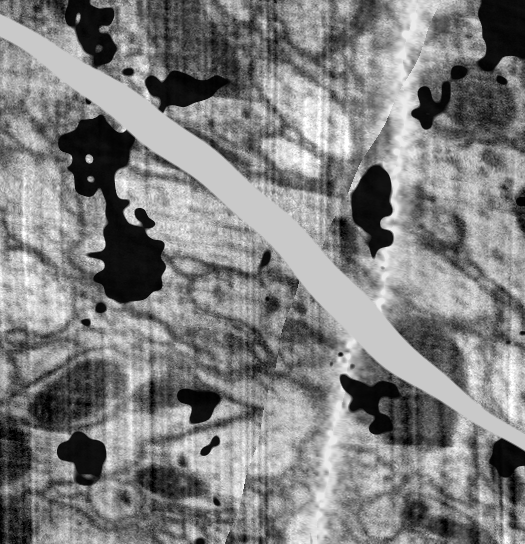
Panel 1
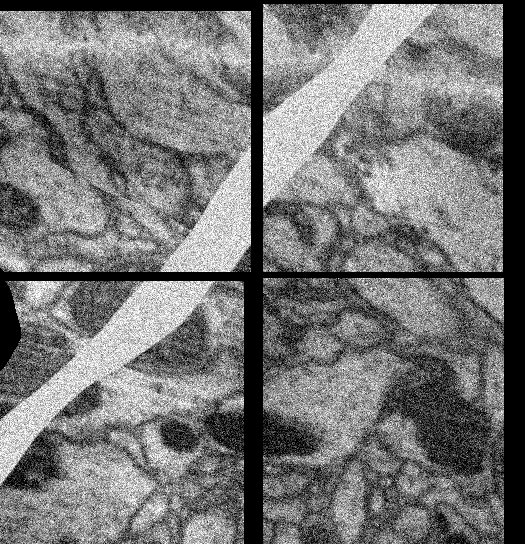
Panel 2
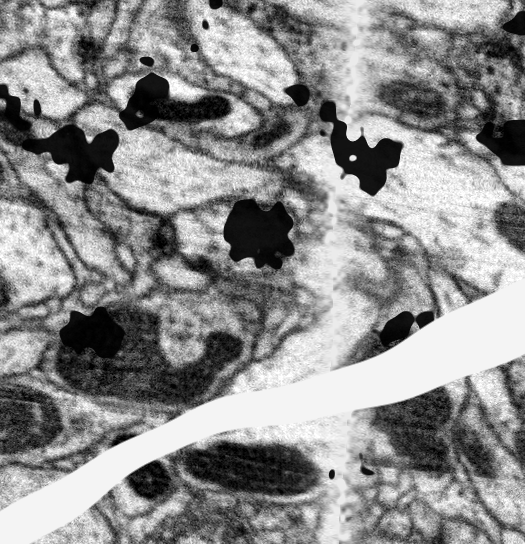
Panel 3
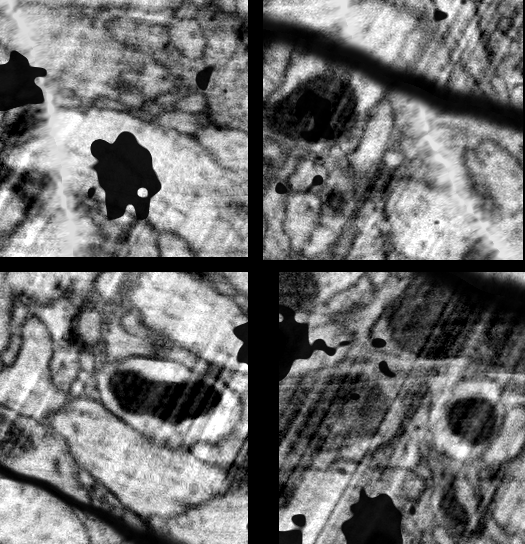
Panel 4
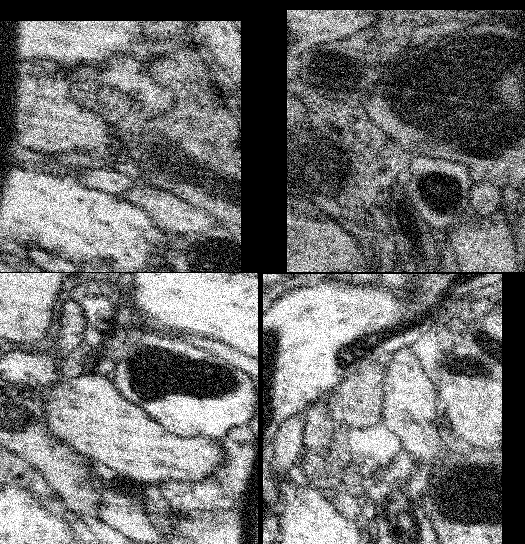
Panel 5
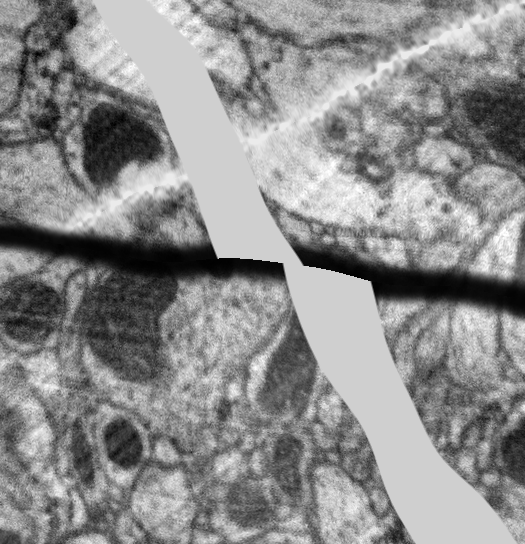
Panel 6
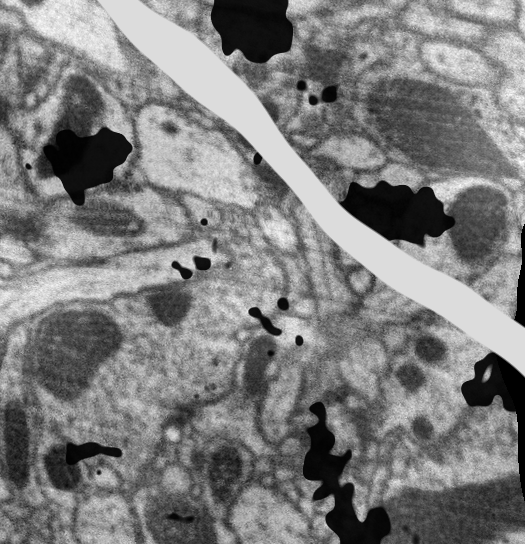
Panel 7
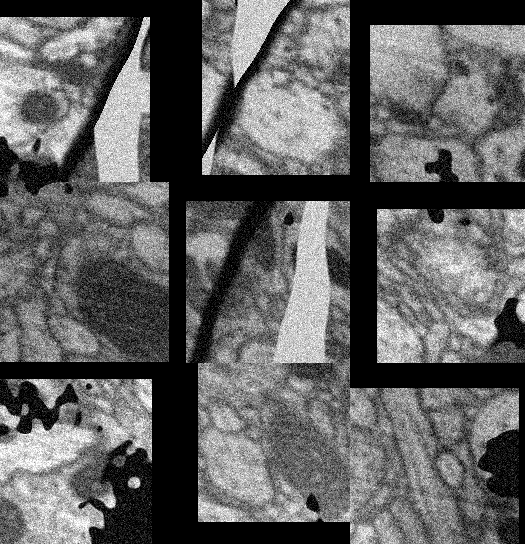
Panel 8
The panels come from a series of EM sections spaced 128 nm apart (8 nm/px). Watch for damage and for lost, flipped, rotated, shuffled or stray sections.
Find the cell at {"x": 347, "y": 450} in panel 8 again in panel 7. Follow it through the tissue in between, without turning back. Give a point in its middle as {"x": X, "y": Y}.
{"x": 274, "y": 535}

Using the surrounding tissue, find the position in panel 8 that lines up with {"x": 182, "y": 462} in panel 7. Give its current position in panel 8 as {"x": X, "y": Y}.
{"x": 322, "y": 417}

